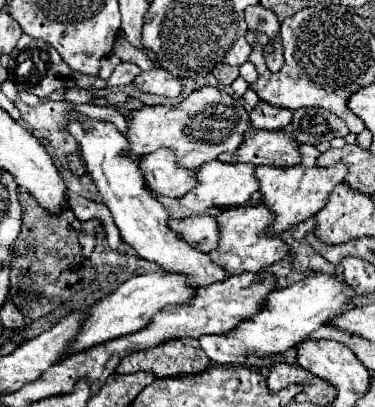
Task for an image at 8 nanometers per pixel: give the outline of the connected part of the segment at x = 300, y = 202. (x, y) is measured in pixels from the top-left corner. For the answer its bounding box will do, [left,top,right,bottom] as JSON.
[254,164,346,234]

